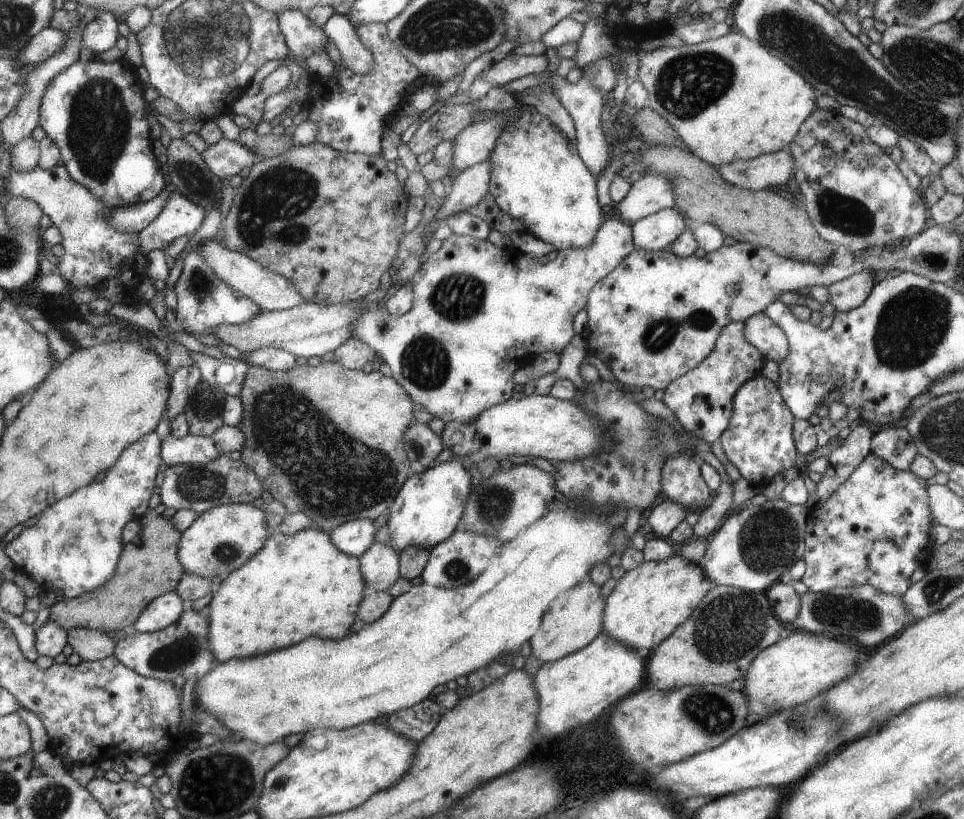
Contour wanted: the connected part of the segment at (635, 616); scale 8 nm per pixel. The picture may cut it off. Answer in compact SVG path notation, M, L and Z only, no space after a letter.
M676 552L660 562L642 561L642 564L626 571L617 580L613 592L608 596L607 608L604 610L604 633L645 651L654 649L676 627L687 622L712 590L713 584L710 581L699 565Z

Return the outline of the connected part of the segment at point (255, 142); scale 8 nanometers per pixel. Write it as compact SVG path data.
M248 128L241 130L237 142L248 146L256 156L262 158L280 156L284 152L290 152L290 148L296 147L293 138L293 135L275 136L272 133L267 136L258 136L255 130Z

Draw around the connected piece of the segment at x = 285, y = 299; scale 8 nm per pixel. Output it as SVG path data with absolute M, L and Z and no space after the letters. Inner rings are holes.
M216 238L201 242L200 250L202 250L204 258L208 260L208 264L212 266L212 270L216 272L216 276L219 276L220 280L231 285L233 290L243 292L246 296L251 297L264 311L290 309L307 302L304 300L302 292L295 285L292 285L292 280L264 268L259 261L252 260L244 253L230 250L224 245L220 246L216 242Z

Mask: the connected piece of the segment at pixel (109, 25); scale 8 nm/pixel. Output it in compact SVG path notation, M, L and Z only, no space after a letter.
M102 11L102 14L86 28L84 47L92 49L96 55L112 50L120 40L120 24L123 18L111 11Z

